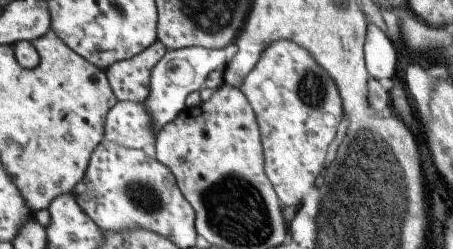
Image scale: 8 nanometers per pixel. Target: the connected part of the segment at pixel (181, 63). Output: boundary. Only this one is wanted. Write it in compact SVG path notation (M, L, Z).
M232 42L225 48L205 48L204 46L190 46L177 50L169 50L159 61L151 73L151 94L145 101L149 111L155 133L159 135L161 129L174 121L186 108L186 99L190 91L200 91L205 87L207 77L213 71L230 65L239 50L238 44Z

